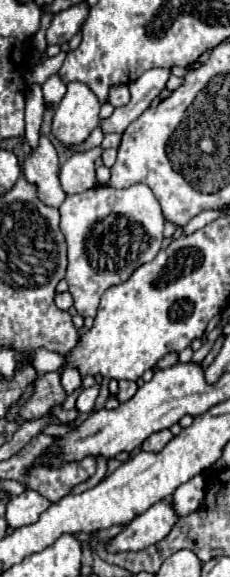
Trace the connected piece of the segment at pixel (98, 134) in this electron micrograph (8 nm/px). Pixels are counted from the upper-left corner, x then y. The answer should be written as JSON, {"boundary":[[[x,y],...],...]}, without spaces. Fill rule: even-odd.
{"boundary":[[[98,127],[98,129],[94,129],[94,131],[88,135],[88,139],[86,139],[84,143],[80,143],[80,145],[72,145],[70,149],[76,151],[76,153],[80,153],[80,151],[88,151],[88,149],[92,149],[92,147],[98,147],[98,145],[102,143],[102,139],[104,139],[104,133],[102,133],[100,127]]]}

